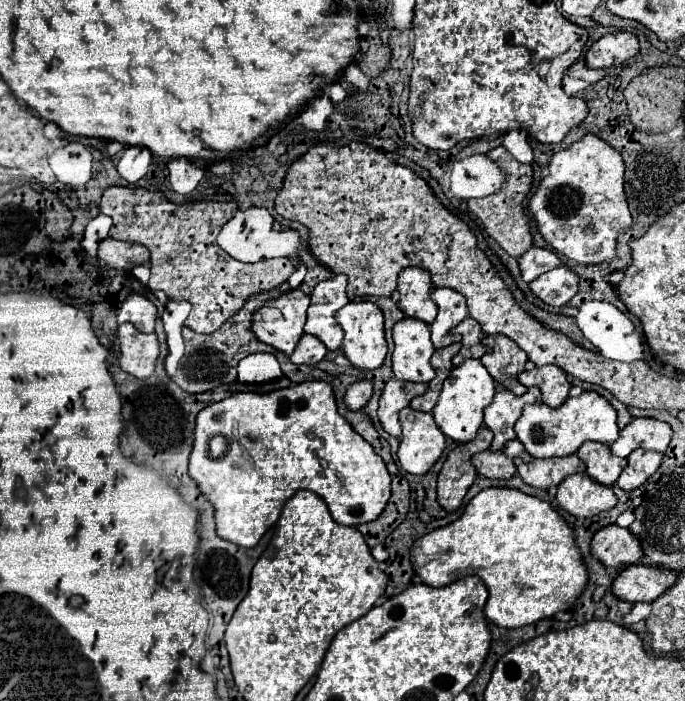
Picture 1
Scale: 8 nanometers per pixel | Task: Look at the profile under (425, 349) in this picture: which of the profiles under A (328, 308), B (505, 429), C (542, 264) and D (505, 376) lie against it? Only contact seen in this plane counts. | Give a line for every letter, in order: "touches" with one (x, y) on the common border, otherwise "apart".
A: apart
B: apart
C: apart
D: apart

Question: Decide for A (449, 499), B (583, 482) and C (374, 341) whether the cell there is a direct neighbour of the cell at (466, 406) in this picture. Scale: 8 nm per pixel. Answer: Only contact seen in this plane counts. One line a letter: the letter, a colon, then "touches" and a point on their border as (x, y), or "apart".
A: touches (467, 442)
B: apart
C: apart

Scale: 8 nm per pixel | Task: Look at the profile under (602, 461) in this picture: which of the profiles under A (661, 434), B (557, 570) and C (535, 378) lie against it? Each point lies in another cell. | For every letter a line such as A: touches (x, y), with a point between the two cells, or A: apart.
A: touches (616, 454)
B: apart
C: apart

